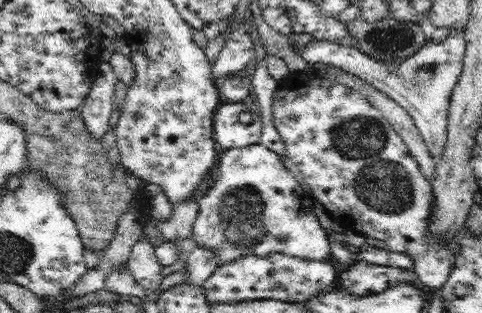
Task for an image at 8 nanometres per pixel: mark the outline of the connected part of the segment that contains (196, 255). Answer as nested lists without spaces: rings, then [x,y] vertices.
[[[195,247],[187,255],[184,268],[185,283],[202,288],[220,266],[220,262],[209,249]]]

